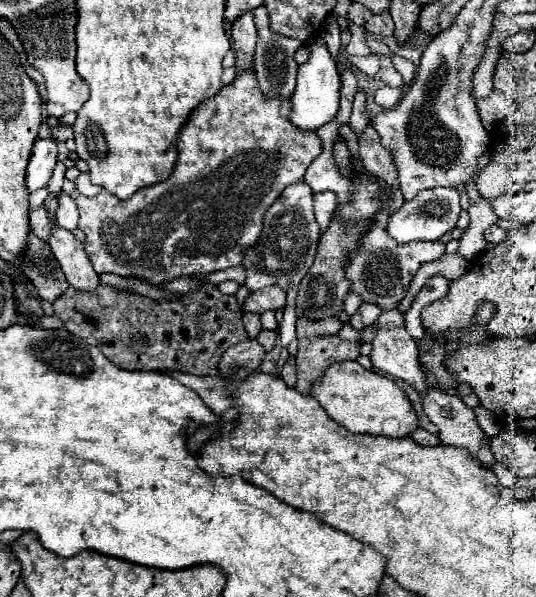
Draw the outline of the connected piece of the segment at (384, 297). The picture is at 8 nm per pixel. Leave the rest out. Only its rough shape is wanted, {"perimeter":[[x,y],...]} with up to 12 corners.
{"perimeter":[[371,222],[347,276],[363,302],[397,308],[445,244],[395,244]]}

